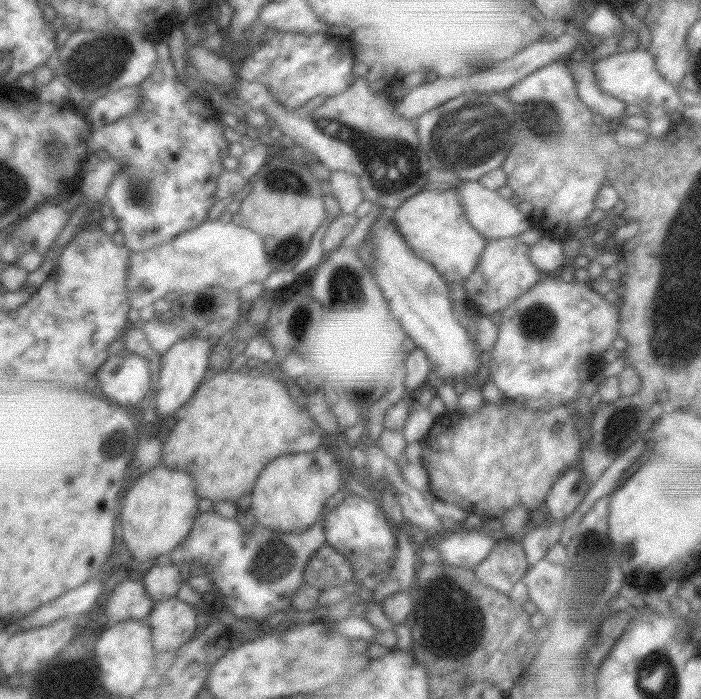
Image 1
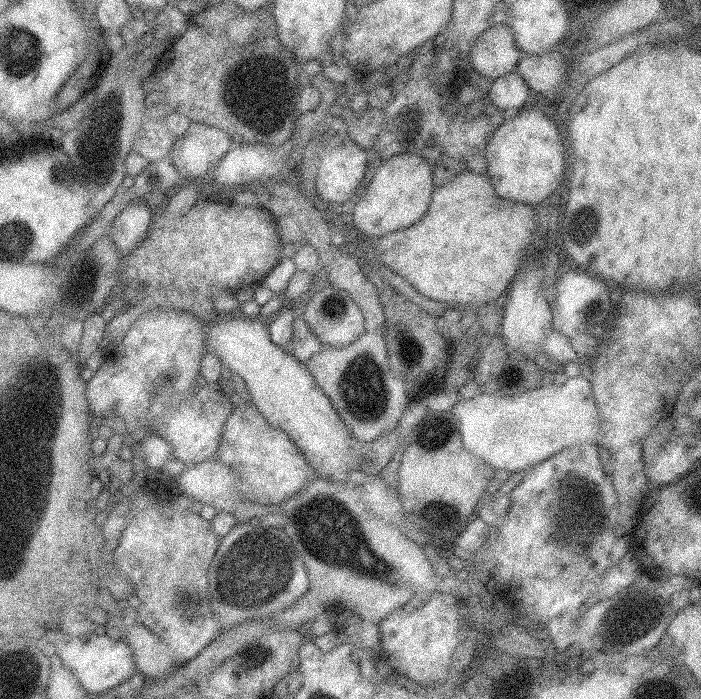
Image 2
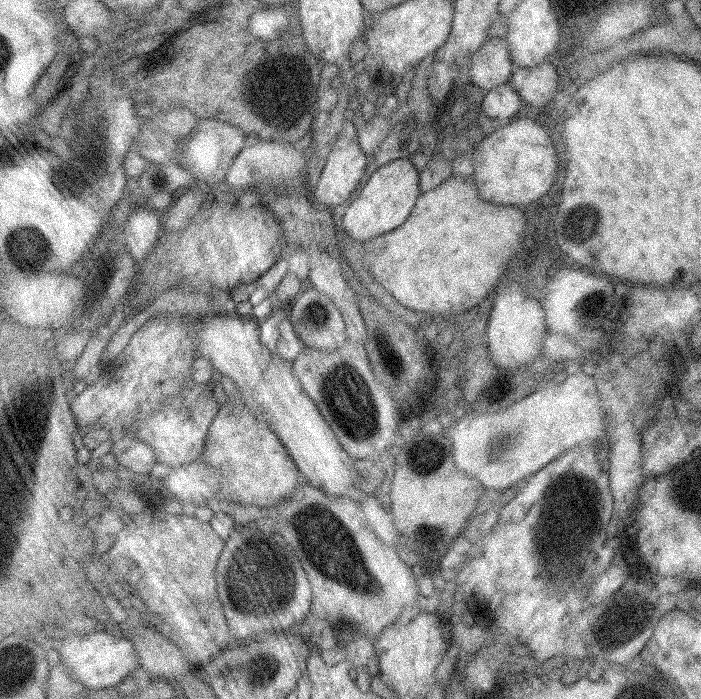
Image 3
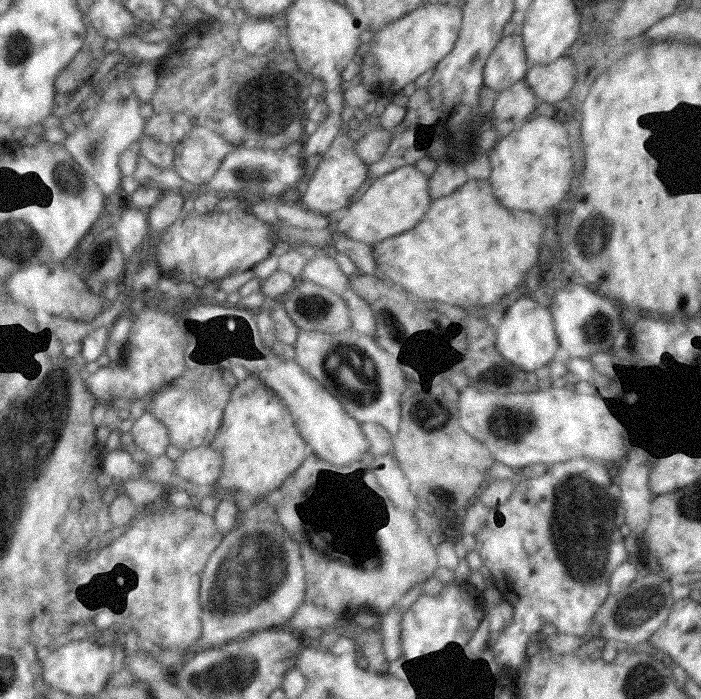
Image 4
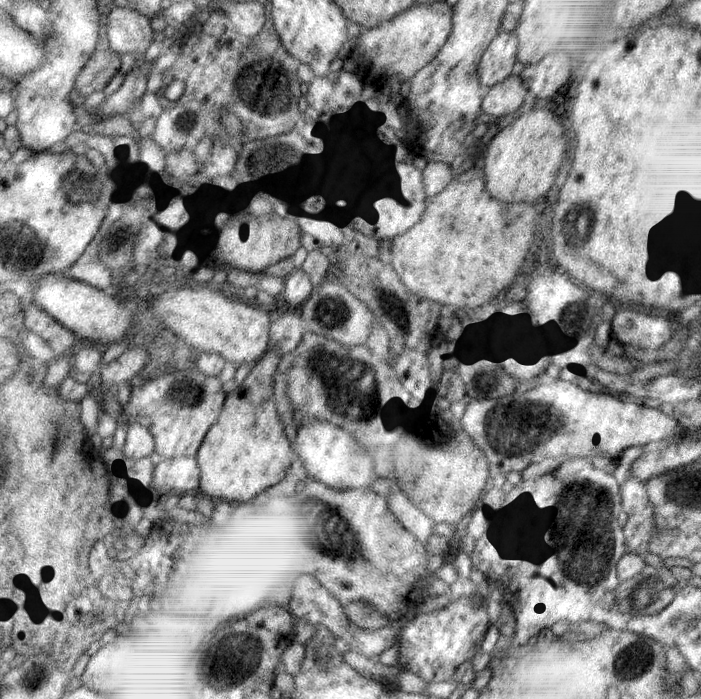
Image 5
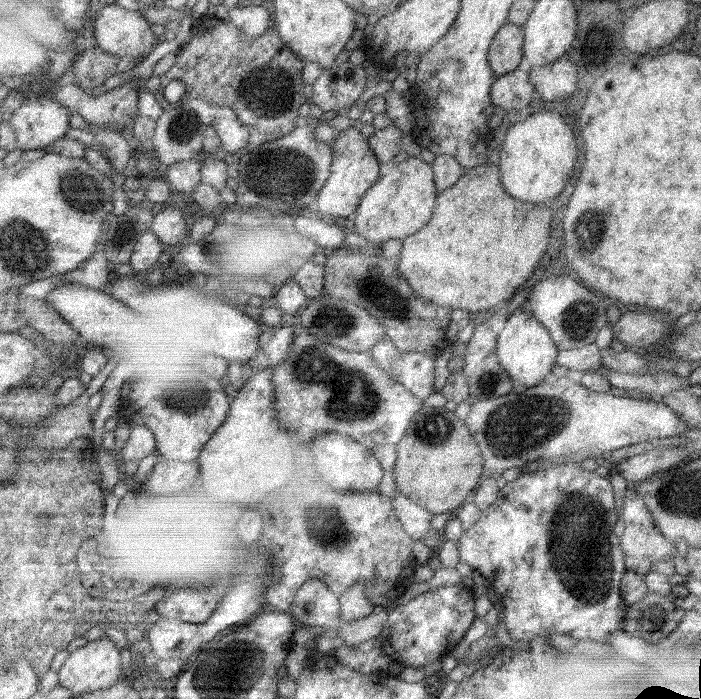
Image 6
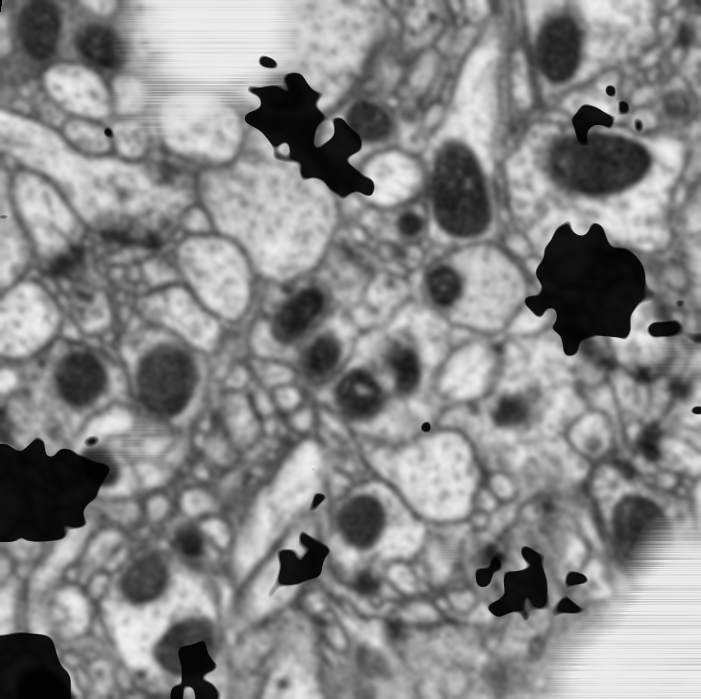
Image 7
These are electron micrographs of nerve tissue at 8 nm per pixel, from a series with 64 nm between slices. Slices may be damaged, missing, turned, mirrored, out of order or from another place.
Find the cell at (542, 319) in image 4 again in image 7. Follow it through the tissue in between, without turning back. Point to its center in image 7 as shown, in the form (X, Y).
(391, 179)

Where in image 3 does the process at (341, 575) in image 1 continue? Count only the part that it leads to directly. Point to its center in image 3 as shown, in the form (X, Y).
(373, 134)

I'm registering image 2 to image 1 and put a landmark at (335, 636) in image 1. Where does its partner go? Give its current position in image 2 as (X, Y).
(353, 62)

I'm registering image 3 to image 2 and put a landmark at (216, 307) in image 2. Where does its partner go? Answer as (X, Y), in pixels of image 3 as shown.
(214, 309)

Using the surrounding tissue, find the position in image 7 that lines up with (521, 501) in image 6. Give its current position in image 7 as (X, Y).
(533, 213)

